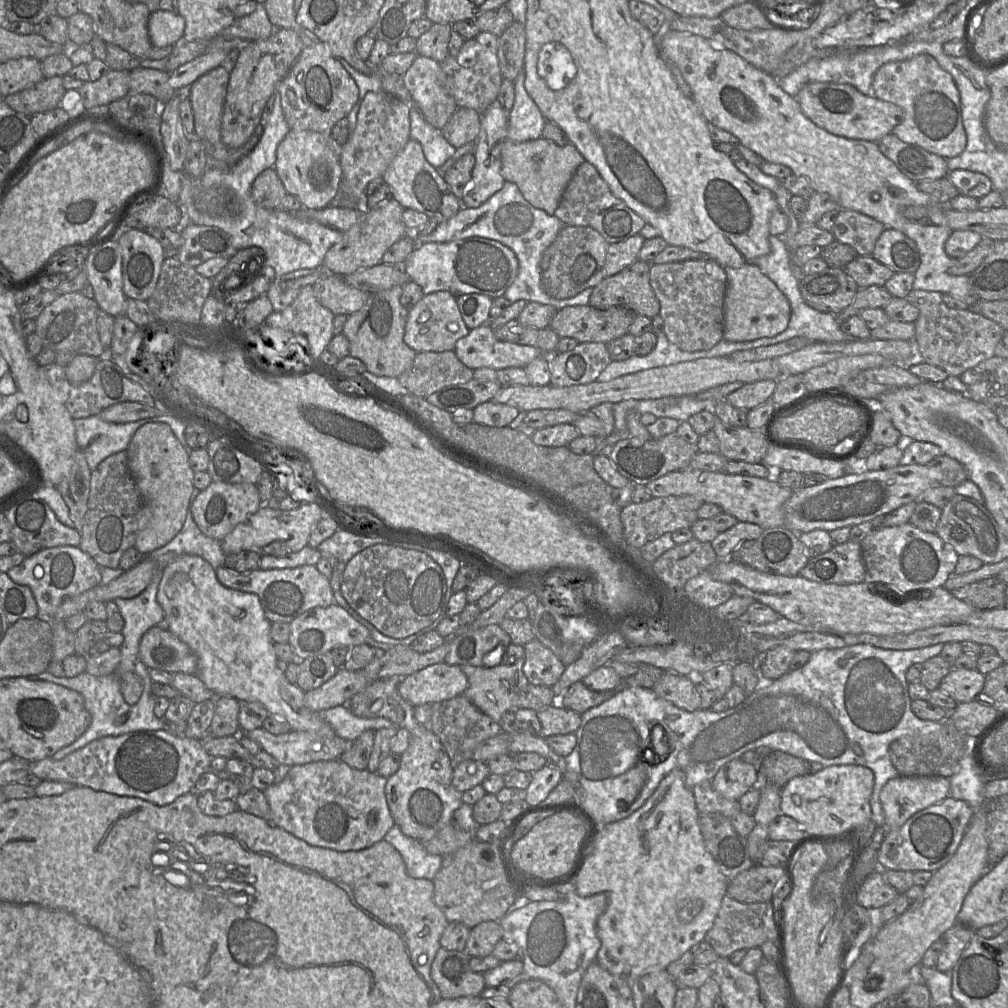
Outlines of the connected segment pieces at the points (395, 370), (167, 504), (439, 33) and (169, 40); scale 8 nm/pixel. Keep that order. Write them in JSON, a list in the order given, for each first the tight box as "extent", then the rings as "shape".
[{"extent":[342,285,417,377],"shape":[[[404,285],[371,294],[363,307],[348,316],[342,334],[350,344],[349,355],[361,360],[367,371],[381,377],[399,377],[411,367],[417,352],[404,342],[408,312],[400,302]]]},{"extent":[126,422,195,556],"shape":[[[148,422],[138,428],[126,451],[129,469],[143,497],[135,548],[146,556],[169,543],[181,531],[187,517],[189,499],[195,488],[193,483],[195,472],[189,464],[189,454],[186,449],[169,425],[163,422]]]},{"extent":[416,24,452,62],"shape":[[[433,24],[431,28],[417,38],[416,53],[442,62],[449,56],[448,43],[452,24]]]},{"extent":[148,9,185,47],"shape":[[[161,9],[153,12],[148,20],[148,34],[153,47],[175,45],[183,38],[185,20],[181,15]]]}]

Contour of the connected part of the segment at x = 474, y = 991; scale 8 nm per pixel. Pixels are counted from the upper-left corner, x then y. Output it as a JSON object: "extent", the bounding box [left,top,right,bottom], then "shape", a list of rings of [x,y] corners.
{"extent":[431,947,486,999],"shape":[[[440,947],[431,965],[431,978],[444,999],[480,996],[486,987],[482,973],[470,967],[466,951]]]}

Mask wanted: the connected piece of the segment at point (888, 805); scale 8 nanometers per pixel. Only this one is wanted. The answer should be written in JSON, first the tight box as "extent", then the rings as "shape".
{"extent":[880,776,950,829],"shape":[[[898,776],[882,788],[880,801],[886,829],[900,828],[912,815],[950,796],[950,780],[943,776]]]}

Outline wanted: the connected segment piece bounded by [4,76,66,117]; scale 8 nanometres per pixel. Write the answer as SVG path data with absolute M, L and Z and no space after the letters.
M63 76L44 77L31 87L5 96L4 100L14 111L31 117L59 106L65 91Z

